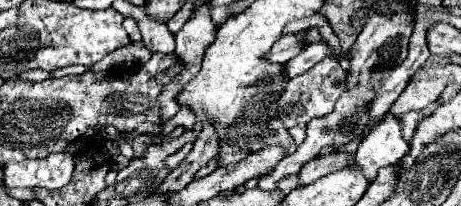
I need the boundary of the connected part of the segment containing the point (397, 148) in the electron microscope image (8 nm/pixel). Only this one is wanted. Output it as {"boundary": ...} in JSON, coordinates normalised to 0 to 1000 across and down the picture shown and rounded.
{"boundary":[[[842,549],[833,587],[816,597],[781,684],[772,791],[790,820],[794,869],[807,879],[824,811],[863,791],[885,723],[889,704],[868,636],[868,578]]]}

